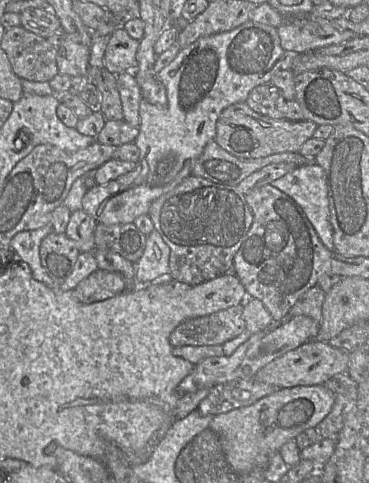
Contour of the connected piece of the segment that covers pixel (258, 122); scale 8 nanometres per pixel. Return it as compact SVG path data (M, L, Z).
M245 102L235 103L220 114L216 126L216 143L240 159L256 159L281 153L299 152L311 137L317 124L310 120L273 119L253 111Z

